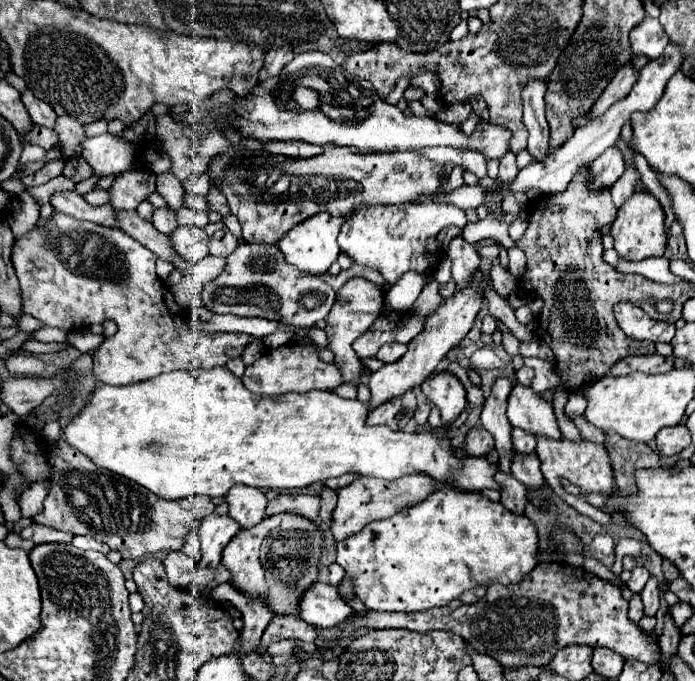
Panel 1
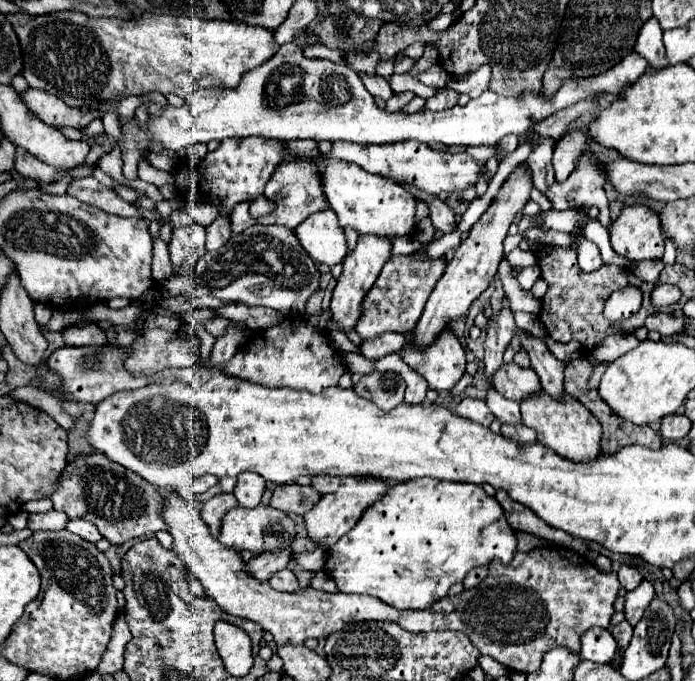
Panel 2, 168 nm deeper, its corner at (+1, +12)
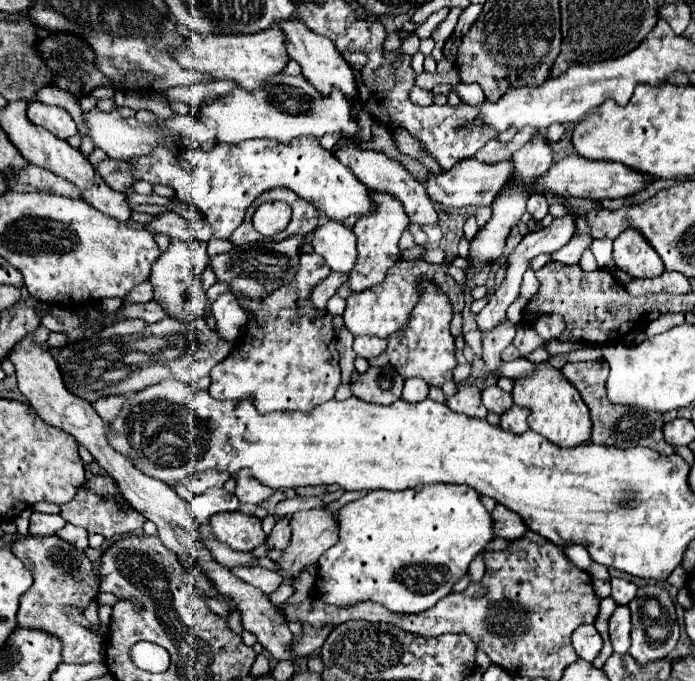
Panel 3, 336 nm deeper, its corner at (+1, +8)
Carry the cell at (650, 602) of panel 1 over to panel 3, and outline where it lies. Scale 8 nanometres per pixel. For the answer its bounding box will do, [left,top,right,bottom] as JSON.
[609,606,631,654]

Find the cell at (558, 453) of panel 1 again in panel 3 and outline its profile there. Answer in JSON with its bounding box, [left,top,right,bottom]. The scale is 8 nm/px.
[513,366,591,448]

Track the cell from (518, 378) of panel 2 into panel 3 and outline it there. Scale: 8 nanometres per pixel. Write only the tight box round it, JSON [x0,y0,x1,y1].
[483,320,517,376]

